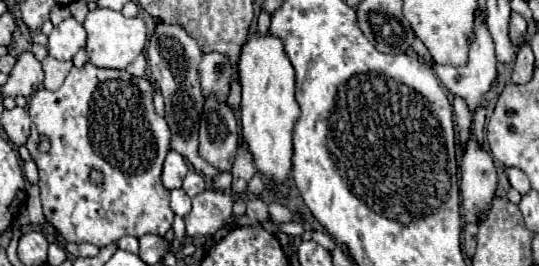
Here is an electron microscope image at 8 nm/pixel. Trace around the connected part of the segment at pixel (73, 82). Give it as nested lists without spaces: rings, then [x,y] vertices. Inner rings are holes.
[[[88,62],[84,68],[72,68],[60,90],[48,92],[46,88],[40,88],[28,98],[32,134],[26,148],[38,166],[44,216],[68,242],[90,242],[104,248],[118,242],[122,236],[164,236],[172,228],[174,212],[170,210],[170,192],[160,180],[162,162],[170,150],[170,128],[166,120],[154,112],[152,94],[154,88],[150,80],[136,78],[126,70],[98,68]],[[40,136],[46,136],[50,142],[50,150],[46,154],[38,150]],[[92,170],[100,170],[104,174],[102,184],[88,182],[88,174]]]

